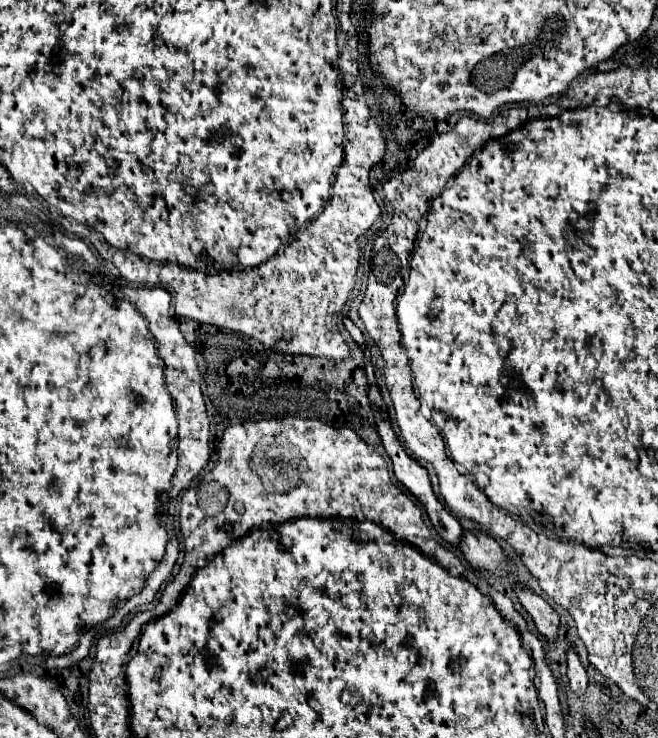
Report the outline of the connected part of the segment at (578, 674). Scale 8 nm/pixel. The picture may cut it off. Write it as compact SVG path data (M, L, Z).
M568 648L566 652L566 664L568 664L568 680L570 680L570 688L580 696L586 692L586 686L588 686L588 676L586 676L586 670L578 658L578 652L576 648Z

